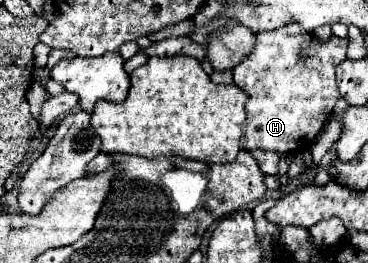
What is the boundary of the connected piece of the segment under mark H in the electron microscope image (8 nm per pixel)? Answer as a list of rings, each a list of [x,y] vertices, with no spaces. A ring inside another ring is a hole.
[[[296,22],[276,30],[256,32],[250,54],[232,68],[234,84],[250,96],[246,104],[246,124],[240,148],[248,152],[254,148],[274,150],[278,154],[294,154],[300,152],[300,148],[310,148],[338,102],[334,70],[346,60],[346,50],[348,38],[330,36],[328,40],[320,40],[314,32],[300,28]],[[286,32],[288,36],[296,32],[292,36],[292,46],[298,46],[298,52],[302,50],[308,54],[288,68],[284,68]]]

